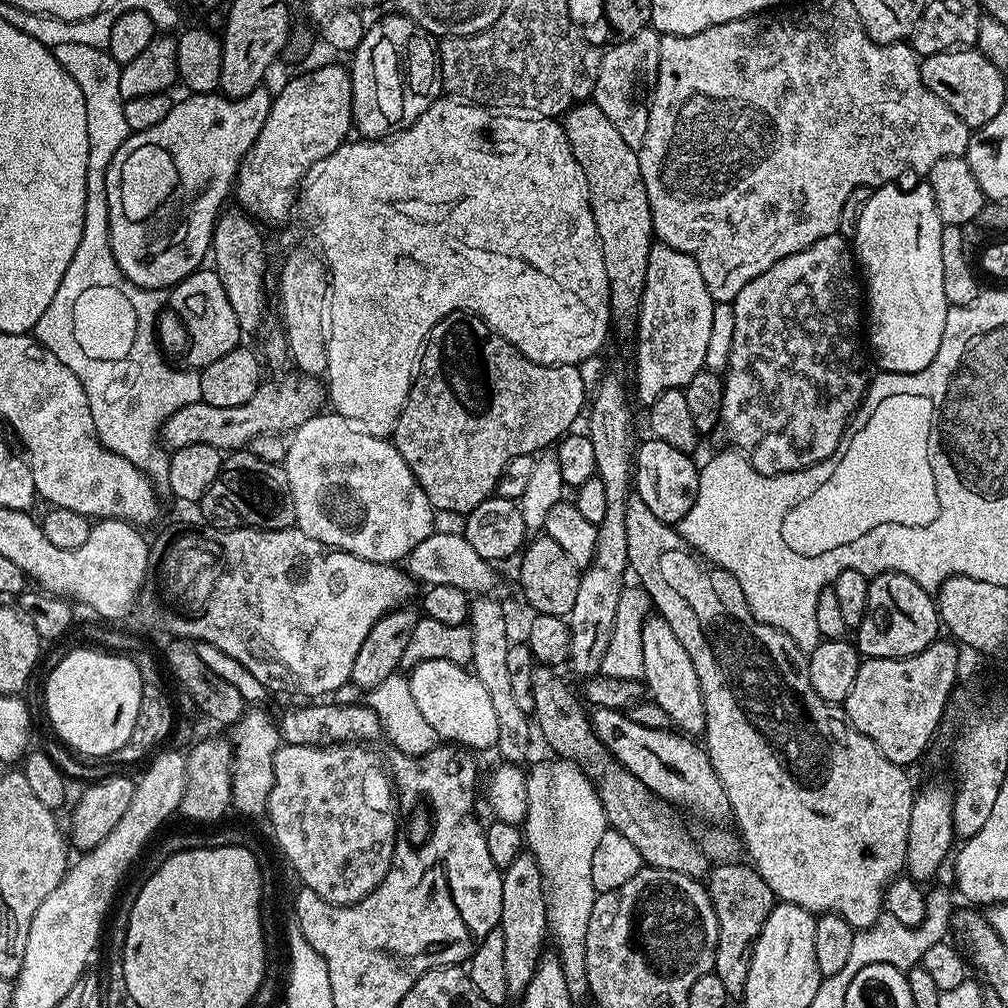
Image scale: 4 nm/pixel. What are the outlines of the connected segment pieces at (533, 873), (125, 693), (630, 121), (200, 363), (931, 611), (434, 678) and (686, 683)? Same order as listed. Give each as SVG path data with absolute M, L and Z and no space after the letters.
M522 852L501 873L502 914L499 928L506 938L506 986L509 997L518 998L530 986L534 970L545 951L548 933L546 898L542 890L542 874L530 853Z
M92 646L76 648L68 652L52 668L48 676L48 685L44 688L44 704L48 707L48 720L52 728L81 757L88 754L108 752L108 748L125 746L126 740L133 733L137 721L138 708L142 703L145 677L140 677L140 668L128 664L129 657L124 654L113 654L108 650L97 650Z
M649 26L642 31L621 38L615 51L605 54L598 78L594 82L594 90L591 99L610 118L610 123L618 129L618 134L626 141L626 146L639 150L646 138L646 126L648 125L648 104L639 104L636 99L640 96L640 84L653 79L658 70L658 58L660 57L661 33Z
M211 267L197 268L171 289L170 308L180 315L180 320L188 331L186 364L189 369L203 370L210 366L210 362L218 362L222 354L230 354L230 350L241 347L242 333L238 326L238 318L234 318L230 298L226 298L226 290L222 287L222 282L218 282L218 274Z
M878 572L869 579L866 614L862 618L859 628L854 632L854 643L860 649L861 657L869 660L878 658L901 660L926 650L926 646L933 644L941 632L940 609L936 606L933 593L918 586L918 582L914 582L914 578L906 578L906 574L901 572Z
M431 660L414 666L407 673L414 706L422 710L422 718L434 726L441 741L469 750L492 750L498 742L497 715L486 689L476 675L463 664L449 660Z
M658 614L649 615L642 626L642 670L642 681L652 701L666 710L681 733L692 738L699 737L706 726L702 686L698 686L698 674L694 671L694 662L690 662L690 654L686 654L682 642L678 642L674 630L670 630L670 622Z

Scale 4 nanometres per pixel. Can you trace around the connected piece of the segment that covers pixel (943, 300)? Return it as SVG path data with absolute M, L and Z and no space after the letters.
M927 182L908 189L896 187L900 186L883 185L875 189L866 202L858 218L854 256L863 269L866 320L872 323L872 329L866 332L866 344L871 355L872 352L876 355L875 367L882 372L914 374L926 370L926 366L934 362L946 330L950 305L946 290L942 290L942 230L945 225Z

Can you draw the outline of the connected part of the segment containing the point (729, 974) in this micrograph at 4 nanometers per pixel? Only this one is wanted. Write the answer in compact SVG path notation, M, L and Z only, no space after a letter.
M717 863L706 877L708 896L712 899L714 914L718 918L718 946L714 970L726 986L726 994L730 998L743 997L746 990L746 974L750 972L752 947L756 945L758 934L762 934L766 918L770 918L773 908L778 903L770 886L766 886L756 869L747 863L740 863Z

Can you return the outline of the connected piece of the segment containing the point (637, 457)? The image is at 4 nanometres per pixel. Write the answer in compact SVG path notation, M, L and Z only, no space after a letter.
M648 438L644 445L634 452L634 492L650 506L651 512L662 522L676 526L694 506L694 498L698 494L698 478L700 468L692 461L687 452L674 449L655 438Z

